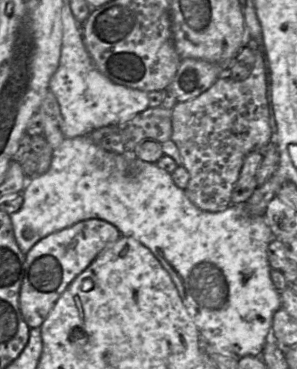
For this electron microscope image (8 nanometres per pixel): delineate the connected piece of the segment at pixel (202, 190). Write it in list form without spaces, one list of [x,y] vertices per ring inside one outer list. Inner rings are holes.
[[[254,49],[254,54],[255,63],[247,79],[236,81],[229,76],[221,76],[201,95],[185,102],[177,102],[172,108],[171,140],[176,144],[182,157],[182,165],[190,175],[184,191],[188,199],[200,210],[220,212],[229,207],[245,157],[251,151],[263,151],[270,143],[271,128],[266,98],[264,58],[257,49]]]

